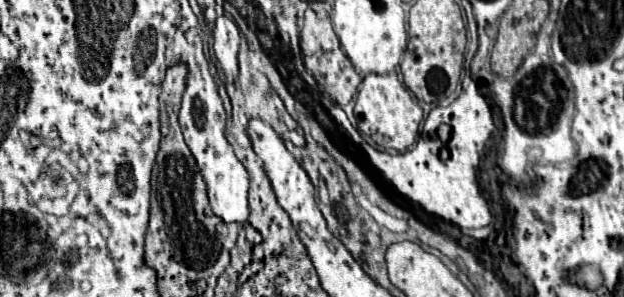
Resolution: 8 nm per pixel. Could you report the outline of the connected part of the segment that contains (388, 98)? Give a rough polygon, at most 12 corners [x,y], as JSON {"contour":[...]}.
{"contour":[[395,73],[365,75],[355,99],[361,135],[403,153],[423,111]]}

